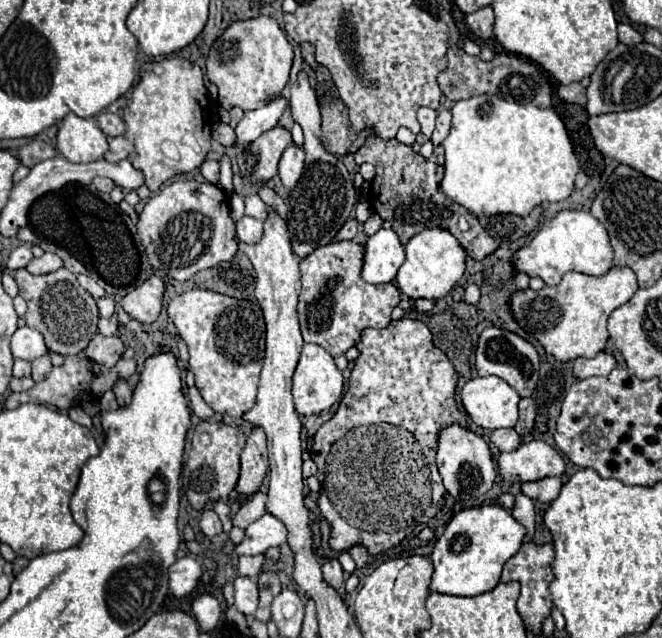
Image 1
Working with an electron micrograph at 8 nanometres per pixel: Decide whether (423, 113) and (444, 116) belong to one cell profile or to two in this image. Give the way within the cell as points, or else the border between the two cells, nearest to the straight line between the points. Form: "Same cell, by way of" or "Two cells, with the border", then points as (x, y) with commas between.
Two cells, with the border (429, 137), (432, 135), (432, 132), (435, 128), (437, 110)

